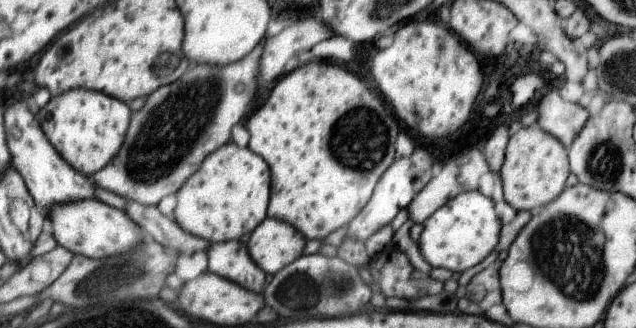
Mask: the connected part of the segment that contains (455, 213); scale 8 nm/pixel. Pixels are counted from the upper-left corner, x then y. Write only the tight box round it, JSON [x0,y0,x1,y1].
[416,192,499,276]

